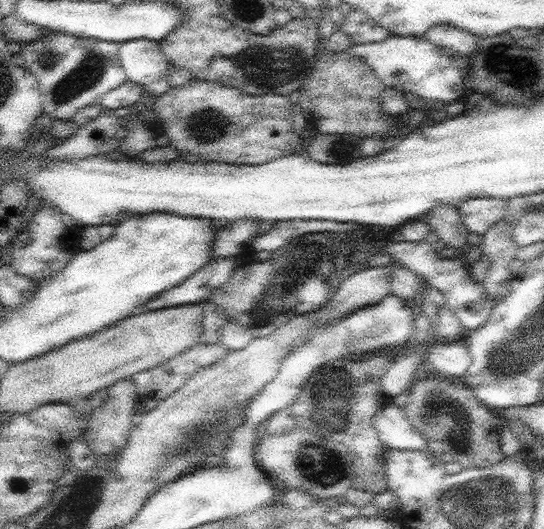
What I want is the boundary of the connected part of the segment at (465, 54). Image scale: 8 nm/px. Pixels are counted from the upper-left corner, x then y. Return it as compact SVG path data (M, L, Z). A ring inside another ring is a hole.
M446 23L430 28L425 36L433 45L436 44L443 50L450 48L458 52L460 58L472 58L479 43L479 38L472 32Z

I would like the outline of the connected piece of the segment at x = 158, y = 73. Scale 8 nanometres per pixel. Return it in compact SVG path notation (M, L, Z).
M138 39L123 42L120 45L119 58L127 79L136 82L136 84L141 84L154 97L163 96L170 90L171 84L168 69L174 67L174 64L168 62L168 58L164 56L164 52L162 52L158 41Z

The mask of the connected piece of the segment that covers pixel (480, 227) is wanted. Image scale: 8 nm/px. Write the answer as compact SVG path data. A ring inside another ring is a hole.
M480 197L464 201L458 207L458 212L468 231L483 236L510 211L507 200Z

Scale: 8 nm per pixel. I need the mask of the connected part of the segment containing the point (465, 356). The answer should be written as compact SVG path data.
M466 339L456 342L437 340L425 359L425 370L456 379L466 374L471 362Z

